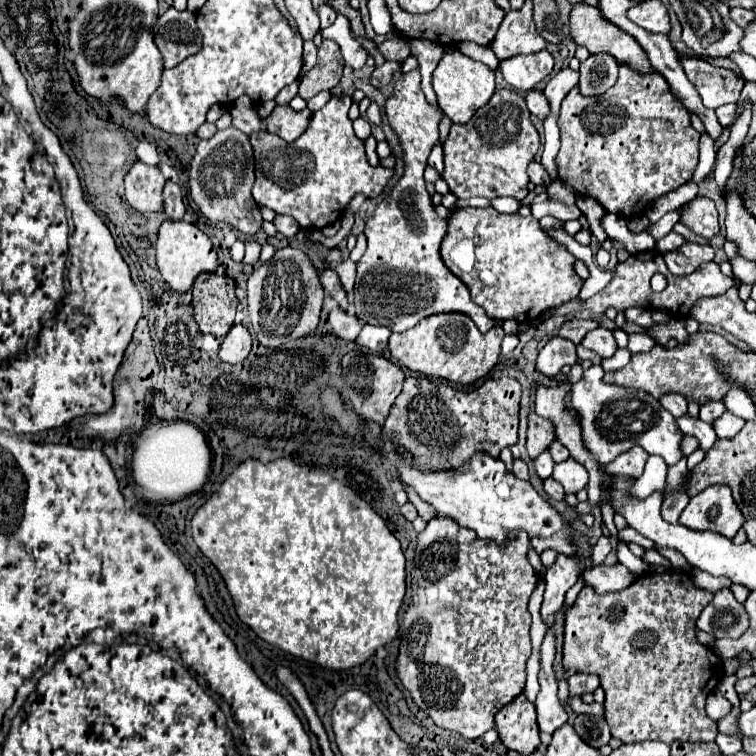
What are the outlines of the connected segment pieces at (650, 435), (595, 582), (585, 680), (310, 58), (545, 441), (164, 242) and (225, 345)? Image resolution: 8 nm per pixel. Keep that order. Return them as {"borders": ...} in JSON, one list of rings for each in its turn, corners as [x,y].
{"borders":[[[[592,365],[584,369],[582,379],[572,385],[570,407],[576,413],[576,419],[582,427],[582,443],[584,447],[596,455],[600,465],[612,463],[620,453],[632,449],[636,443],[648,453],[664,457],[666,465],[674,465],[682,459],[680,439],[682,433],[676,425],[676,419],[670,411],[666,411],[658,399],[648,395],[646,391],[626,389],[608,385],[602,381],[602,367]]],[[[616,563],[612,567],[608,567],[608,565],[590,567],[590,569],[586,569],[586,575],[584,575],[586,585],[596,587],[596,591],[600,591],[600,593],[624,589],[634,579],[636,579],[636,575],[632,571],[628,571],[622,563]]],[[[574,673],[568,677],[568,683],[570,683],[570,695],[584,695],[594,693],[594,689],[600,685],[600,679],[596,675]]],[[[310,39],[304,41],[304,57],[306,57],[306,65],[302,67],[302,75],[316,65],[316,45]]],[[[530,413],[530,417],[528,417],[528,441],[526,441],[528,455],[532,459],[536,459],[542,451],[546,451],[550,447],[552,441],[554,441],[552,421],[542,419],[536,413]]],[[[164,221],[162,223],[158,241],[156,241],[156,263],[158,263],[158,269],[164,281],[174,291],[180,291],[180,293],[188,291],[200,273],[206,273],[206,271],[214,273],[218,267],[212,241],[194,223],[186,223],[186,221]]],[[[234,325],[220,345],[220,359],[224,363],[242,363],[252,349],[252,337],[244,325]]]]}

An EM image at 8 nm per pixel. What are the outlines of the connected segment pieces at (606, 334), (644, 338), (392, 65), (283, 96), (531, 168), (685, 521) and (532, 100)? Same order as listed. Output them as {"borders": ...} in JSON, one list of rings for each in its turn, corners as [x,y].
{"borders":[[[[598,327],[598,329],[590,331],[590,333],[584,337],[582,345],[584,345],[586,349],[598,353],[600,357],[612,357],[614,351],[618,349],[612,331],[606,329],[606,327]]],[[[634,333],[628,335],[627,348],[632,354],[648,352],[655,345],[655,342],[644,333]]],[[[386,61],[384,65],[380,65],[380,67],[376,67],[374,69],[374,83],[378,85],[378,87],[382,87],[382,85],[386,85],[386,83],[390,83],[392,81],[392,75],[396,73],[396,71],[400,71],[400,65],[402,63],[396,63],[396,61]]],[[[296,80],[292,84],[284,87],[276,96],[275,102],[277,105],[288,104],[291,99],[298,94],[299,82]]],[[[532,161],[530,165],[528,165],[528,177],[530,177],[530,181],[534,183],[534,185],[544,185],[544,187],[550,187],[550,177],[548,177],[548,173],[544,171],[544,167],[538,163],[538,161]]],[[[712,485],[690,499],[678,523],[694,531],[714,531],[732,539],[742,527],[744,515],[736,507],[730,487]]],[[[530,91],[526,95],[526,105],[528,105],[528,111],[534,113],[538,119],[546,119],[548,113],[550,113],[550,107],[548,107],[548,101],[544,97],[542,91]]]]}

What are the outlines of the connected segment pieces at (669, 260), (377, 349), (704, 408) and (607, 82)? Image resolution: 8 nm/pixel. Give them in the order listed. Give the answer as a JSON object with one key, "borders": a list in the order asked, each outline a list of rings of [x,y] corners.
{"borders":[[[[686,241],[682,247],[666,253],[664,259],[672,275],[690,275],[702,263],[708,263],[714,259],[714,249],[710,245],[696,245]]],[[[364,325],[364,329],[360,331],[356,343],[366,347],[370,353],[382,353],[388,347],[388,337],[390,337],[390,331],[386,327]]],[[[708,399],[706,403],[700,405],[700,419],[706,421],[706,423],[712,423],[712,421],[716,421],[724,411],[726,411],[726,407],[724,407],[722,401],[712,401],[712,399]]],[[[596,53],[590,55],[582,65],[580,65],[580,93],[590,97],[590,95],[602,95],[606,93],[618,77],[618,63],[616,59]]]]}

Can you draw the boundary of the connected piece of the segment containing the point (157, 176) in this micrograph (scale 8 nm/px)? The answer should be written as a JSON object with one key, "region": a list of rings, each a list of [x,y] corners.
{"region":[[[136,161],[128,175],[124,177],[126,201],[132,209],[140,213],[154,213],[162,211],[162,189],[164,189],[164,175],[158,167],[150,167],[142,161]]]}

